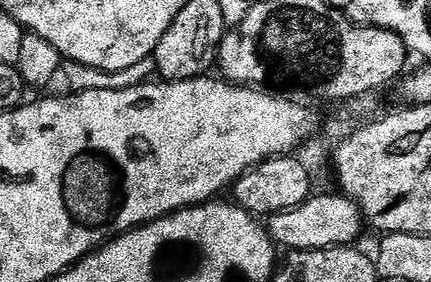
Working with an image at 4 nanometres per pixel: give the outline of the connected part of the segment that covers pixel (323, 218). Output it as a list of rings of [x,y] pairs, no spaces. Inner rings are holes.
[[[340,193],[311,196],[303,204],[268,219],[267,229],[278,247],[292,252],[325,250],[329,246],[353,246],[361,234],[363,215],[357,203]]]

